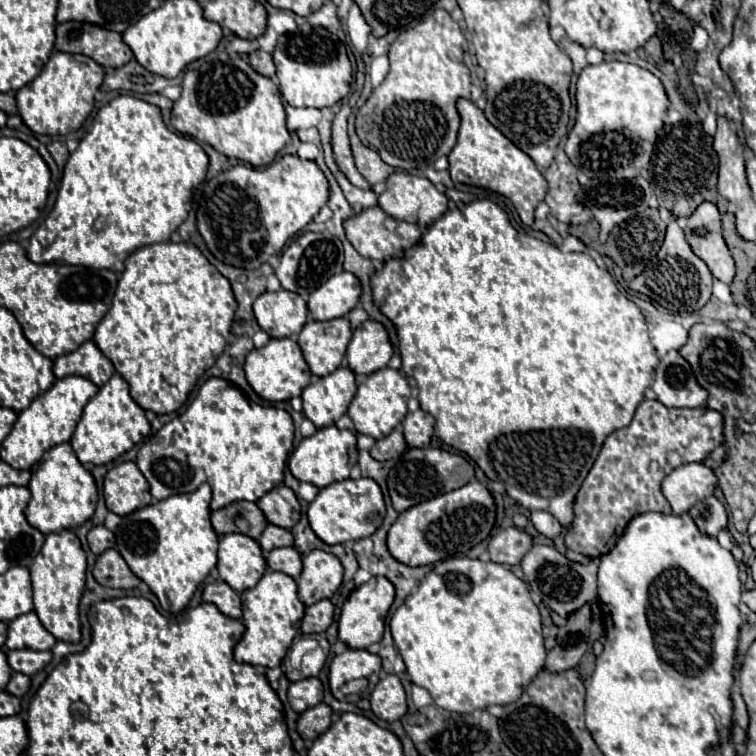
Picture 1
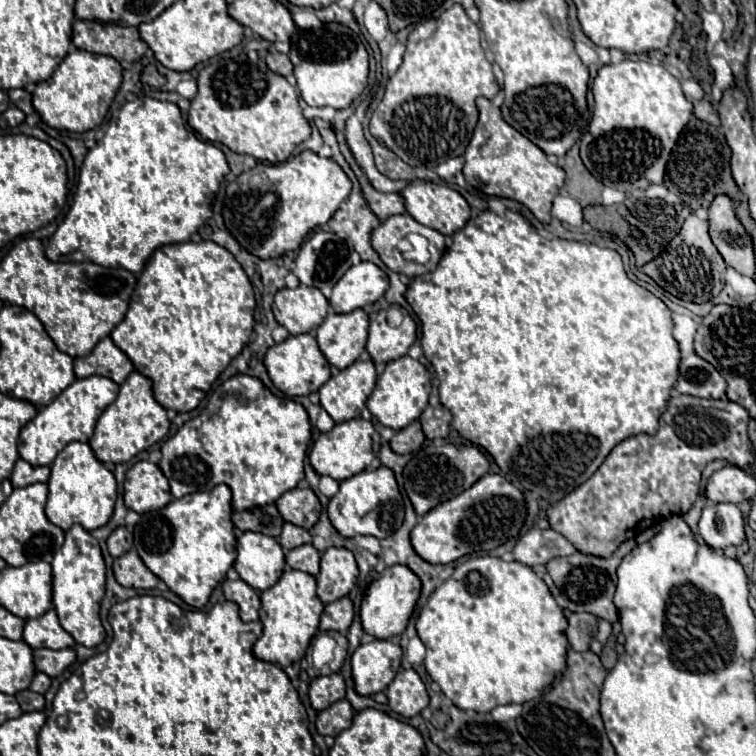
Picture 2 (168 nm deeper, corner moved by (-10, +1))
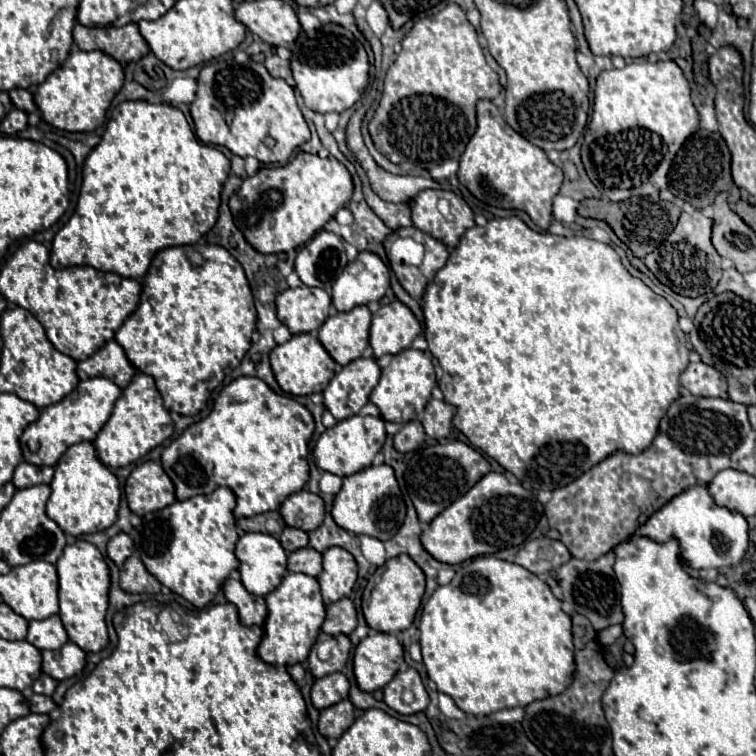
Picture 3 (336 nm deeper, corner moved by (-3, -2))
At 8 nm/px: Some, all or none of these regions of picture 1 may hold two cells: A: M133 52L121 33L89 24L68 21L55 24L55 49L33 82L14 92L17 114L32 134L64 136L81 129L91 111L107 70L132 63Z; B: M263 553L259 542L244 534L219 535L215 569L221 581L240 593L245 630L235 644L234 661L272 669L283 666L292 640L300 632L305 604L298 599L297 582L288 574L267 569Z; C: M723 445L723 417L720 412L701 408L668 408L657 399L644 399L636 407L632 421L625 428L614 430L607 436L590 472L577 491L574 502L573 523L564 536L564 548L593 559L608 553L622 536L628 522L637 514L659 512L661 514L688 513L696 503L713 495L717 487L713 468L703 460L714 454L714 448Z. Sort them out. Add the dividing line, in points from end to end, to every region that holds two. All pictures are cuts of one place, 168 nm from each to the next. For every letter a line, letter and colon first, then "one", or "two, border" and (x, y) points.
A: two, border (55, 50), (68, 53), (82, 53), (91, 57), (106, 70)
B: two, border (267, 569), (252, 587), (246, 588), (240, 593)
C: two, border (702, 463), (682, 463), (660, 483), (661, 493), (672, 512)

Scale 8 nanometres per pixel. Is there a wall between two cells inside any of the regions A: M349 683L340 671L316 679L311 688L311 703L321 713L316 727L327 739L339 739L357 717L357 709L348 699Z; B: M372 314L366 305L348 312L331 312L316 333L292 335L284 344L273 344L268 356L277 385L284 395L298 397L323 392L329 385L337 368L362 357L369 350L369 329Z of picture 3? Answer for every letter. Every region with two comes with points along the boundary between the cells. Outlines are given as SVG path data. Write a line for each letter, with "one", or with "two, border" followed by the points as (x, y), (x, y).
A: two, border (347, 699), (341, 699), (320, 711)
B: two, border (315, 334), (322, 347), (339, 366)

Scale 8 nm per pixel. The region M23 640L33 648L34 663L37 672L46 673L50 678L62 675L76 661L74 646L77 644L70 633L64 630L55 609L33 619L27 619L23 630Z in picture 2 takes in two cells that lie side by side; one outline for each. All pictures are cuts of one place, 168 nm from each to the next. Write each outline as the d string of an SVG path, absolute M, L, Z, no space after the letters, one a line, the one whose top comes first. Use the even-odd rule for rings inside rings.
M55 609L33 619L27 619L23 630L23 640L30 648L65 649L77 643L70 633L64 630Z
M74 647L58 650L47 648L33 650L37 672L46 673L50 678L62 675L76 661L77 655L74 650Z

